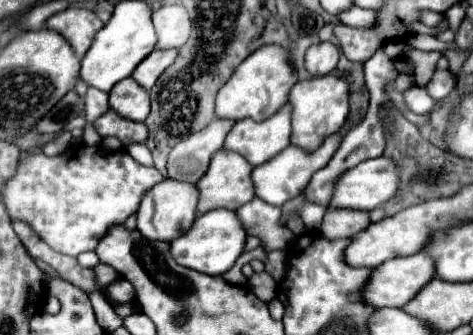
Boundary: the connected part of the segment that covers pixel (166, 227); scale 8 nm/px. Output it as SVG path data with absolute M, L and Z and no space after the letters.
M164 179L156 187L152 187L142 199L138 209L138 231L146 239L172 241L180 237L184 231L188 231L188 227L192 227L196 219L196 205L198 205L198 187L194 183Z

